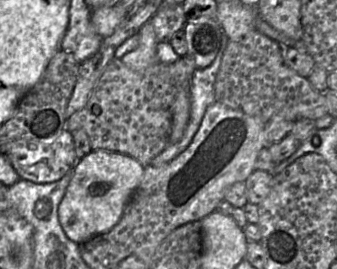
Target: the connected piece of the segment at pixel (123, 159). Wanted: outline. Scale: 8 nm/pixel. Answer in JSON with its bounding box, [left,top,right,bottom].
[58,150,144,244]

